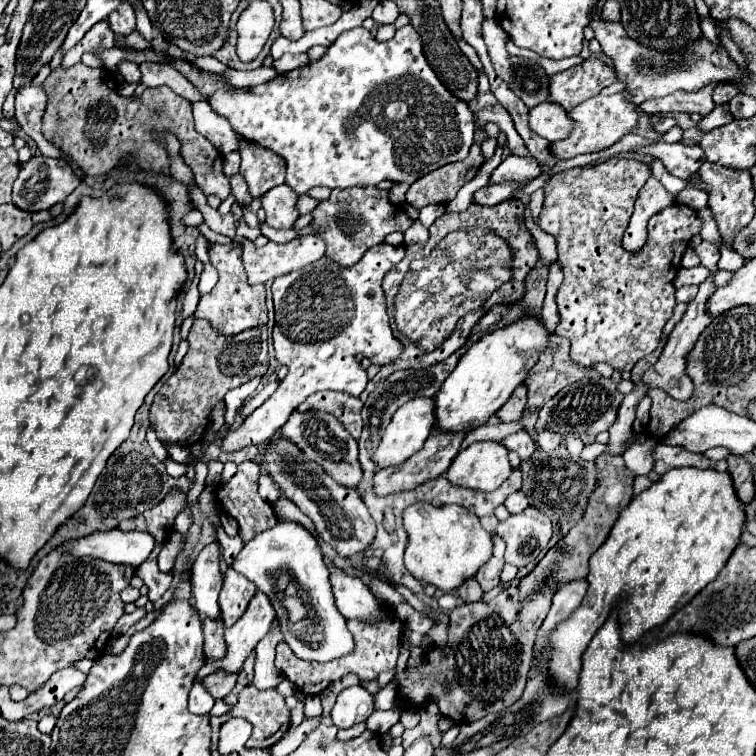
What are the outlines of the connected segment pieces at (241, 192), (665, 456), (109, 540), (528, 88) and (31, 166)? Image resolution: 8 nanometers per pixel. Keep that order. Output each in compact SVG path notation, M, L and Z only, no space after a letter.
M234 174L234 176L230 178L230 184L232 184L232 192L234 192L238 204L248 206L248 204L252 202L252 196L250 196L250 192L248 192L248 184L246 184L244 176L242 176L242 174Z
M658 444L654 450L654 472L664 474L672 468L682 468L682 466L692 466L692 468L712 468L718 472L726 472L726 460L720 462L712 462L708 458L704 458L702 454L692 454L692 452L684 452L684 448L672 448L666 444Z
M108 530L108 532L94 532L84 540L74 540L72 544L64 544L76 556L92 556L114 564L142 564L150 552L154 550L154 536L148 532L122 532L122 530Z
M486 20L484 22L484 42L488 46L488 54L492 58L492 64L496 68L496 74L514 90L514 94L528 106L534 108L542 102L550 102L550 94L548 94L548 74L544 72L544 68L538 62L526 60L526 58L516 58L510 56L506 50L506 42L508 42L508 34L500 28L500 24L496 20Z
M34 156L30 162L20 166L20 174L14 182L12 190L12 204L18 206L24 212L40 212L48 210L58 202L64 202L66 196L80 184L80 180L72 174L70 166L64 160L58 158L44 158L44 156Z

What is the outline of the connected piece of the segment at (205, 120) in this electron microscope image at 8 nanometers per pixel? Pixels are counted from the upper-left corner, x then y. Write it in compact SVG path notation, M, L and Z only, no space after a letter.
M206 100L192 104L194 106L194 122L196 122L196 130L206 136L222 154L228 152L238 152L240 150L240 142L236 138L236 134L232 132L228 120L224 120L222 116L216 116L216 112L212 112L210 104Z

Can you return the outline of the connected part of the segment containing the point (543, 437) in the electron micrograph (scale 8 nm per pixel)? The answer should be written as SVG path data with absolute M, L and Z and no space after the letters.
M542 430L542 432L538 434L538 444L540 444L540 448L542 448L544 452L552 452L554 448L558 448L560 440L562 440L562 436L556 434L556 432L550 432L550 430Z

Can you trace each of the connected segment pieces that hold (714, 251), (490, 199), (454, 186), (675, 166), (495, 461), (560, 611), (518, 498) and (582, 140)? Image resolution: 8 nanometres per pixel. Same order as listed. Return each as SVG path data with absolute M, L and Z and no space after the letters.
M702 240L702 242L694 248L694 252L698 254L702 266L706 266L710 272L716 272L716 270L718 270L718 258L720 258L720 254L718 254L718 246L716 246L714 242Z
M504 182L504 184L486 184L484 188L474 192L472 202L482 204L482 206L496 206L496 204L512 198L512 192L516 188L520 188L520 186L518 184L508 184L508 182Z
M474 142L466 160L446 164L444 168L424 176L424 180L416 180L416 184L412 184L406 192L406 202L414 208L424 208L428 204L448 204L454 200L456 192L476 176L484 160L486 158L482 156L480 144Z
M658 140L654 144L640 146L634 152L640 156L650 156L650 158L660 160L672 176L682 178L682 180L688 180L706 162L704 150L700 146L686 146L682 142L668 144L664 140Z
M474 442L466 450L460 450L460 454L452 462L452 468L446 474L454 486L474 490L496 490L512 474L512 466L508 462L508 450L500 442Z
M586 578L572 580L558 588L558 592L554 594L554 600L552 600L552 608L550 608L544 624L540 626L536 640L544 640L544 636L548 636L548 632L552 628L556 628L556 624L560 620L564 620L564 616L568 616L568 612L574 612L580 606L580 602L586 594L586 588L588 588Z
M518 490L518 492L512 492L512 494L506 498L504 506L508 508L510 514L516 514L516 512L522 512L524 508L528 508L528 498L526 498L526 494L524 494L522 490Z
M612 94L612 96L594 96L582 104L578 104L576 108L572 108L568 112L568 116L574 122L574 128L570 132L568 138L564 140L556 140L550 142L550 152L558 158L558 160L570 160L578 154L588 154L588 152L600 152L604 148L610 148L614 142L618 142L624 134L632 132L632 128L638 122L638 114L636 114L636 106L628 100L628 96L622 94Z

